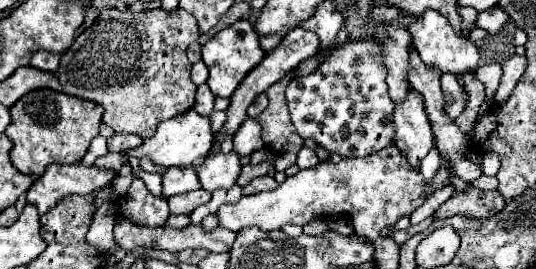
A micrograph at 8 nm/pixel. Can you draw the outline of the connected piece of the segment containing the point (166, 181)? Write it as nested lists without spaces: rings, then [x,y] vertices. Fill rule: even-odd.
[[[193,165],[171,167],[163,175],[163,191],[173,191],[173,193],[163,193],[165,197],[177,195],[179,191],[187,193],[187,191],[193,191],[193,189],[199,189],[199,187],[201,187],[199,185],[199,177],[197,177]]]

